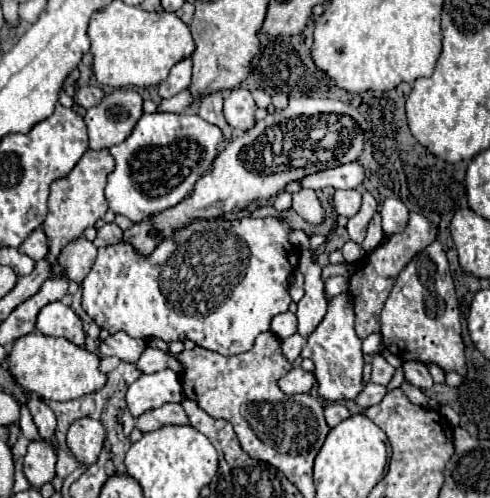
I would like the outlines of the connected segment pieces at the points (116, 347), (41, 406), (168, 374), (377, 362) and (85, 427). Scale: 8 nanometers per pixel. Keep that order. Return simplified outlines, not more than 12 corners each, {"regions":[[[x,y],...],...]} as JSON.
{"regions":[[[125,332],[99,342],[101,356],[135,364],[147,348],[145,340]],[[29,396],[27,408],[39,436],[57,450],[55,420],[41,398]],[[173,370],[141,374],[127,390],[133,416],[181,402]],[[381,356],[373,358],[371,382],[387,386],[395,368]],[[79,418],[67,432],[77,462],[91,466],[105,442],[105,426]]]}

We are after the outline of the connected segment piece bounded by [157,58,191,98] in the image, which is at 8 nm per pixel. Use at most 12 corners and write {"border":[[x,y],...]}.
{"border":[[191,58],[171,70],[157,86],[161,98],[171,98],[191,84]]}

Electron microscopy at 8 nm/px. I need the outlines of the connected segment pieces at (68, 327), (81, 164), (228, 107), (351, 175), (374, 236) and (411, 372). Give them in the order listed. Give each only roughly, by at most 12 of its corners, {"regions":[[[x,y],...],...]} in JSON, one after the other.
{"regions":[[[61,302],[47,304],[37,316],[45,336],[65,336],[85,346],[79,316]],[[87,150],[51,184],[49,260],[109,210],[109,150]],[[247,88],[225,98],[223,114],[233,130],[255,126],[257,104]],[[359,162],[305,176],[311,190],[359,188],[365,178]],[[375,212],[367,236],[361,242],[365,252],[375,250],[383,242],[381,216]],[[405,362],[405,380],[421,390],[433,386],[423,362]]]}

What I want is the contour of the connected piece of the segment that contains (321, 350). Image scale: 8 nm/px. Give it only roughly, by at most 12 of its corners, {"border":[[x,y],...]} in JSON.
{"border":[[349,294],[329,302],[301,356],[321,398],[355,400],[365,362]]}

